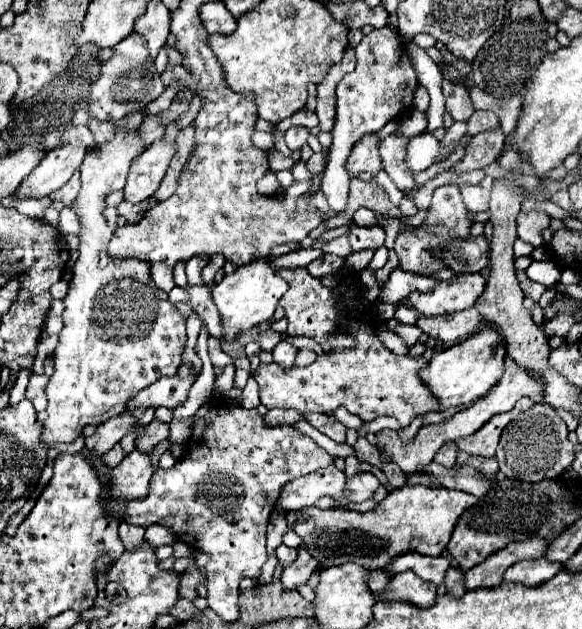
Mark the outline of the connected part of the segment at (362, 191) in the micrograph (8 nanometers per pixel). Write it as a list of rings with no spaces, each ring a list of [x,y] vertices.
[[[351,179],[351,193],[349,193],[349,205],[344,212],[326,220],[326,226],[321,224],[309,233],[312,239],[318,239],[323,229],[349,225],[352,222],[353,213],[361,207],[371,209],[375,215],[389,215],[389,217],[401,217],[401,209],[389,201],[389,195],[377,181],[361,181]]]

